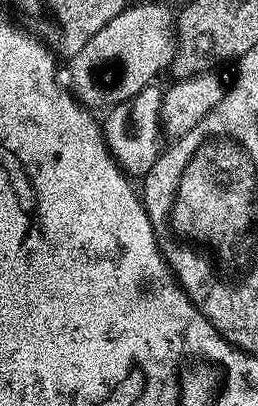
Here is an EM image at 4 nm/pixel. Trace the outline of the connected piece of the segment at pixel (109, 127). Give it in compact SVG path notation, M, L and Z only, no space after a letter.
M151 84L141 90L132 100L121 102L109 111L110 119L104 122L106 147L122 170L122 173L134 180L141 180L156 164L158 155L164 146L162 132L162 96L163 91Z

